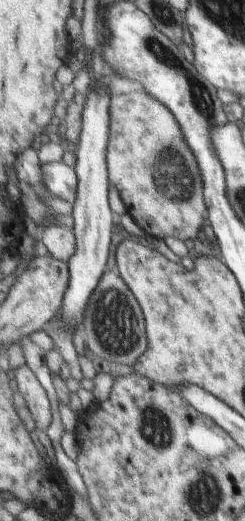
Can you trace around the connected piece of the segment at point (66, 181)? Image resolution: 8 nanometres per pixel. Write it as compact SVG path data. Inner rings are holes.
M53 161L42 165L42 174L44 174L44 182L48 184L46 188L52 190L54 197L74 205L79 193L79 175L75 168L62 161Z

